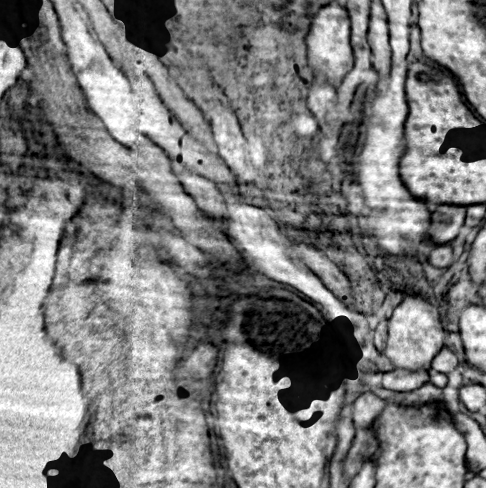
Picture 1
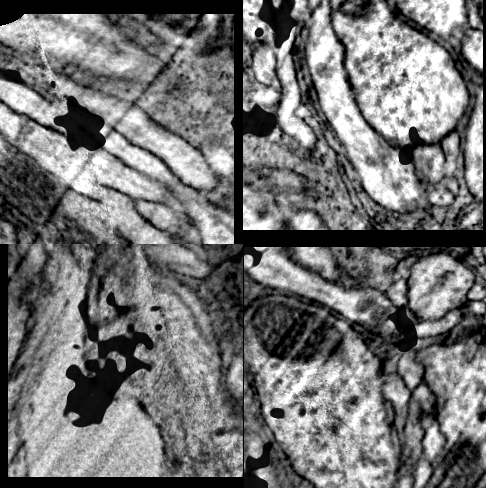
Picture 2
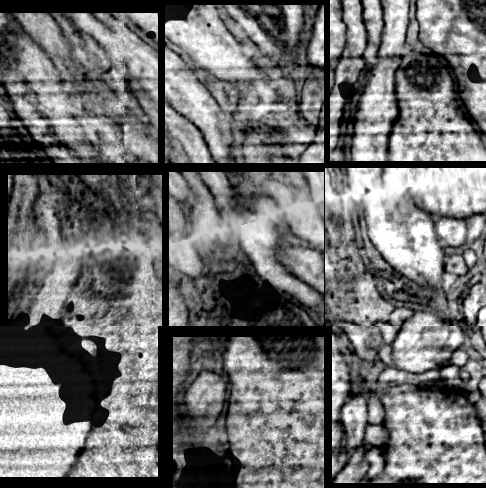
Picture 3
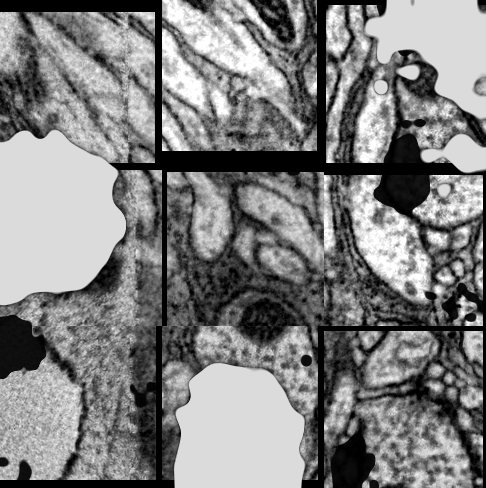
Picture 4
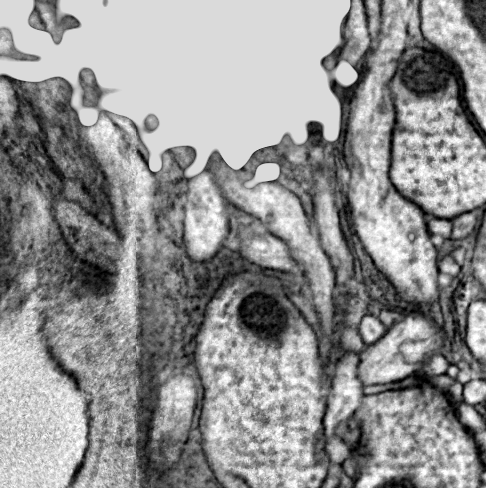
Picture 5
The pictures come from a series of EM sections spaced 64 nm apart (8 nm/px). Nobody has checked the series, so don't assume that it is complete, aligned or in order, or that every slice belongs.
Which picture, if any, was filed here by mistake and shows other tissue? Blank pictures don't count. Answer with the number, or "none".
none

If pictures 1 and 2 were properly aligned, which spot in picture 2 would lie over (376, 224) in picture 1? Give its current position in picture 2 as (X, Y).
(368, 175)

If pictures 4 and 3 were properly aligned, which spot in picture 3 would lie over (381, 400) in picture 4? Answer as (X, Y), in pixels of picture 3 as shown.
(400, 388)

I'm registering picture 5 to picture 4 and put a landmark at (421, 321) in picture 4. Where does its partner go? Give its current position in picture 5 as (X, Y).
(425, 310)

